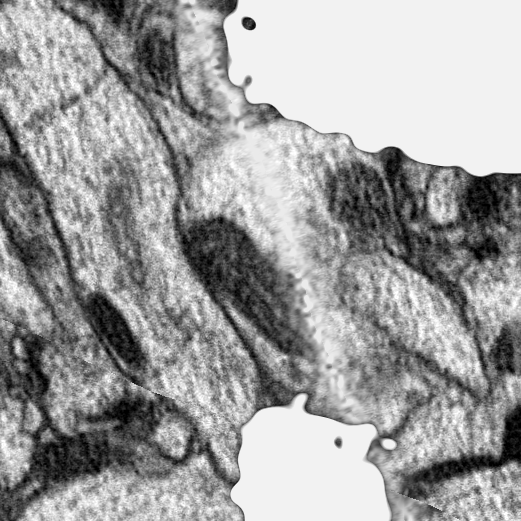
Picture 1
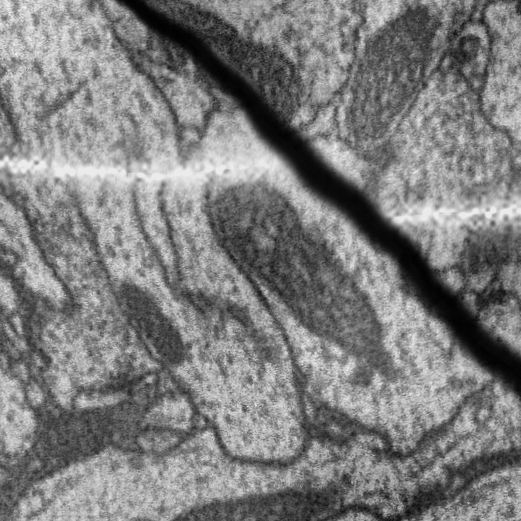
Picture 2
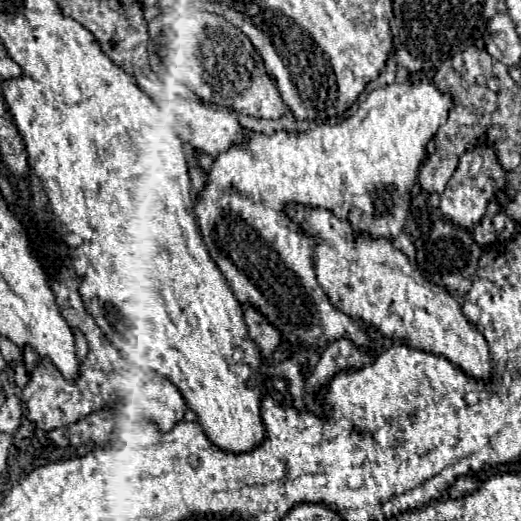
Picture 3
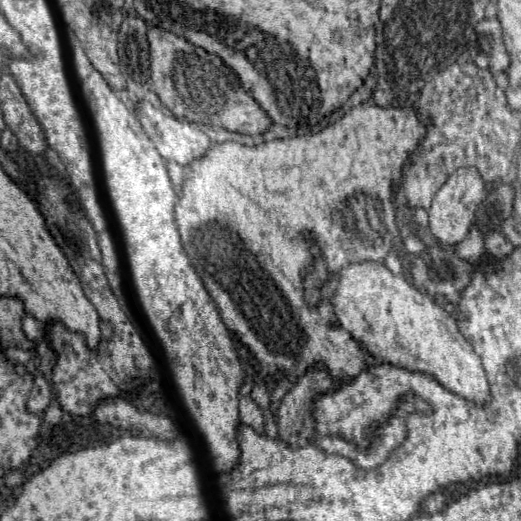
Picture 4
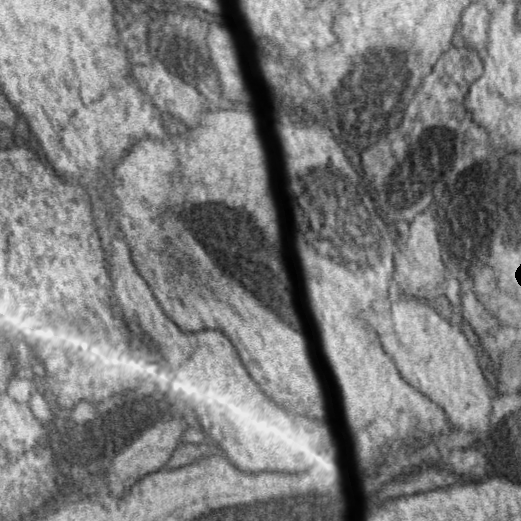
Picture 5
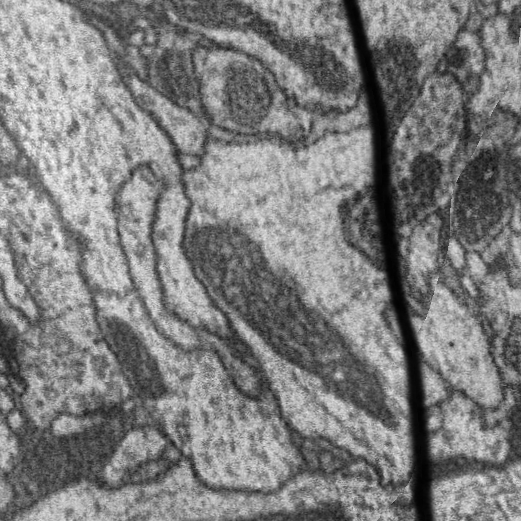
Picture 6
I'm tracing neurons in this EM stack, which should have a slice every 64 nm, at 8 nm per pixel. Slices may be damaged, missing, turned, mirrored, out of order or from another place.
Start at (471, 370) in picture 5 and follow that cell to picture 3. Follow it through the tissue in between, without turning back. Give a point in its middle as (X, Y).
(367, 278)

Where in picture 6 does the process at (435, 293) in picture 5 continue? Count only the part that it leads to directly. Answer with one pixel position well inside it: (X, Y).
(423, 258)

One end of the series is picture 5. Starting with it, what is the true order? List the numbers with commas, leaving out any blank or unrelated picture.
5, 6, 2, 1, 4, 3

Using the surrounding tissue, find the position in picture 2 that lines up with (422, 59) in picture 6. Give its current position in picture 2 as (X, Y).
(426, 51)

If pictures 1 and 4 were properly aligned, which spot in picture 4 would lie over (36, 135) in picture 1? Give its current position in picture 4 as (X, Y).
(66, 123)

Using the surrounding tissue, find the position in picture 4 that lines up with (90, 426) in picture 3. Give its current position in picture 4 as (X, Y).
(117, 409)

